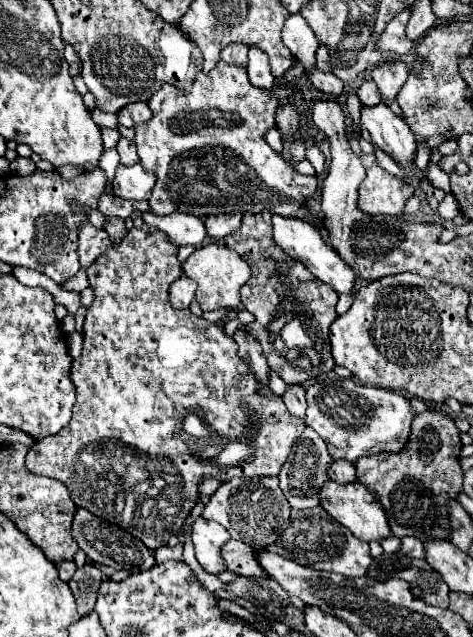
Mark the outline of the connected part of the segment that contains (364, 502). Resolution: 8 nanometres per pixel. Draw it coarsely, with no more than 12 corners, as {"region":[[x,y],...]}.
{"region":[[328,481],[322,507],[362,541],[390,537],[382,503],[362,485]]}

